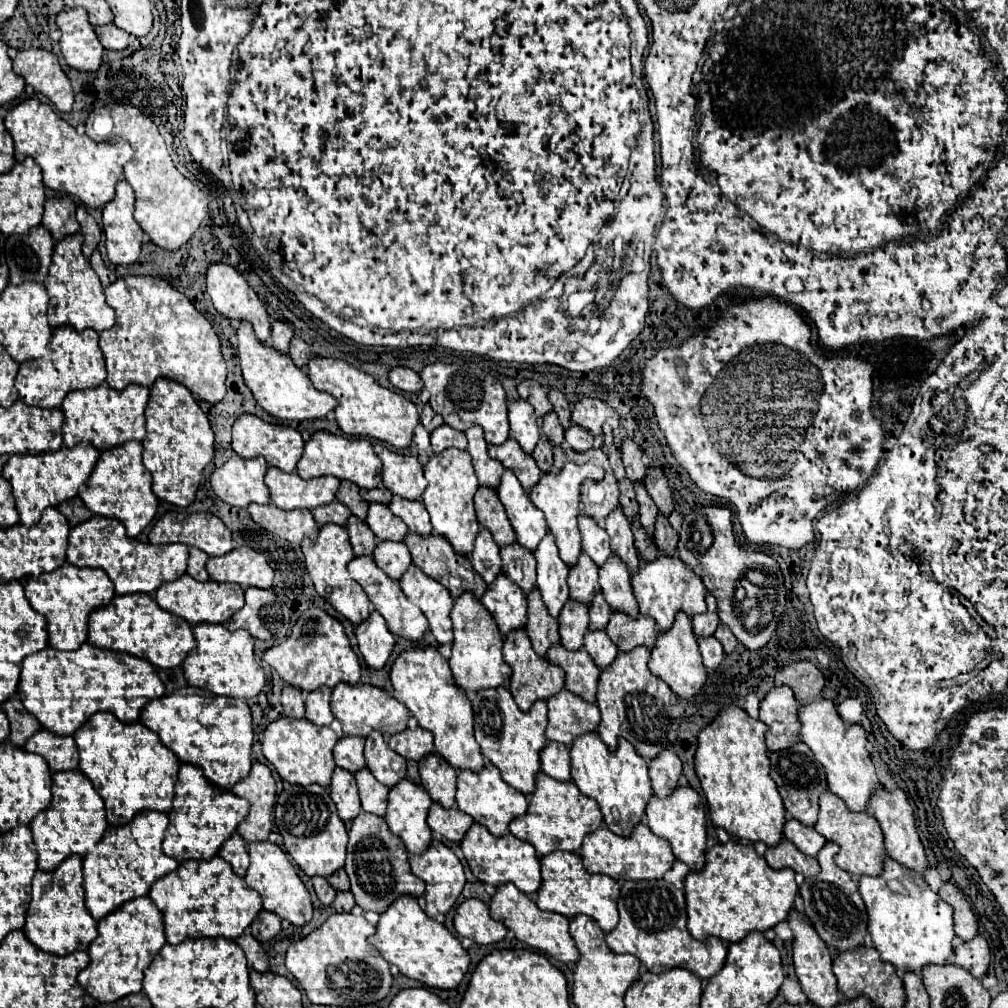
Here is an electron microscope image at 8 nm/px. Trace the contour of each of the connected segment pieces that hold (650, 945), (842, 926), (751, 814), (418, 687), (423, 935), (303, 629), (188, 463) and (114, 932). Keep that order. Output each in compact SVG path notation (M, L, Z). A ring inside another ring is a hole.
M624 880L622 888L620 888L620 900L618 900L618 912L620 912L620 920L618 926L606 934L606 944L612 952L616 954L634 954L642 960L642 964L654 972L666 972L670 968L686 968L690 972L694 972L700 978L710 978L714 976L724 960L726 960L726 946L722 944L722 940L718 942L716 938L706 938L704 942L696 942L688 930L686 930L686 900L684 900L684 892L678 890L674 884L666 882L666 880Z
M826 842L824 850L816 856L820 862L822 872L812 878L804 878L800 884L800 894L804 898L804 912L812 920L816 932L826 942L830 952L836 956L842 950L850 950L864 944L866 938L866 908L858 892L858 884L854 882L852 874L842 870L834 864L834 854L838 852L838 846L834 842Z
M726 706L708 726L698 732L698 748L694 756L696 774L708 800L710 820L728 834L744 842L766 842L776 846L782 840L786 810L778 794L776 782L770 778L768 748L764 744L766 726L746 714L740 706Z
M412 646L398 654L392 664L390 680L394 686L394 696L404 702L418 724L434 734L434 750L454 768L480 770L484 766L484 756L474 740L474 714L470 700L464 690L456 686L448 660L440 654L438 646Z
M412 896L396 898L396 902L380 914L376 934L368 940L390 964L400 970L400 974L420 980L430 988L456 988L470 966L470 956L460 946L458 938L442 922L428 918L420 908L418 898Z
M320 606L302 612L292 634L282 644L264 650L262 660L268 662L284 682L300 690L316 690L320 686L334 688L338 682L358 684L360 680L360 662L350 646L342 622Z
M158 378L152 384L150 402L146 406L146 438L142 440L142 446L144 466L154 478L154 494L160 500L182 508L192 504L200 486L202 468L214 458L214 432L210 420L182 384L170 378Z
M140 896L134 900L124 902L120 908L116 908L114 912L110 912L106 918L98 920L98 936L90 942L88 946L88 956L90 956L90 964L78 974L78 984L98 1002L114 1002L120 1000L128 994L140 992L142 990L142 972L144 968L152 962L152 958L160 952L160 948L166 944L164 938L164 924L162 924L162 914L160 910L152 904L152 900L148 896Z

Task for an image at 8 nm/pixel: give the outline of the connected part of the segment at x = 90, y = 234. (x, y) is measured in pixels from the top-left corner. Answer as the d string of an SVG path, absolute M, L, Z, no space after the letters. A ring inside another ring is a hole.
M78 206L78 210L76 210L76 220L78 220L80 232L82 232L82 236L84 236L84 246L82 246L82 250L84 250L84 256L88 258L88 256L94 252L94 248L98 246L98 242L100 242L100 238L102 238L102 230L100 230L100 226L96 224L96 220L88 214L88 210L86 210L84 206Z

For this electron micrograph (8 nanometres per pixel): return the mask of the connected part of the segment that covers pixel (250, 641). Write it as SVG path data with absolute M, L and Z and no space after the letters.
M196 626L196 648L184 660L184 676L190 686L198 686L212 694L250 700L266 684L264 670L254 658L254 638L246 630L230 632L226 626Z

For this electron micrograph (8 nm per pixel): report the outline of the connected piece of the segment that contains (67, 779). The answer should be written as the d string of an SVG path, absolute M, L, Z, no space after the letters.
M80 770L56 772L52 786L52 802L46 810L36 814L36 818L30 822L30 828L38 850L38 868L54 870L72 854L84 856L88 848L102 838L104 830L108 828L104 800L100 798L100 794L96 794L96 788L92 788L92 782L88 782L88 778L80 774Z

